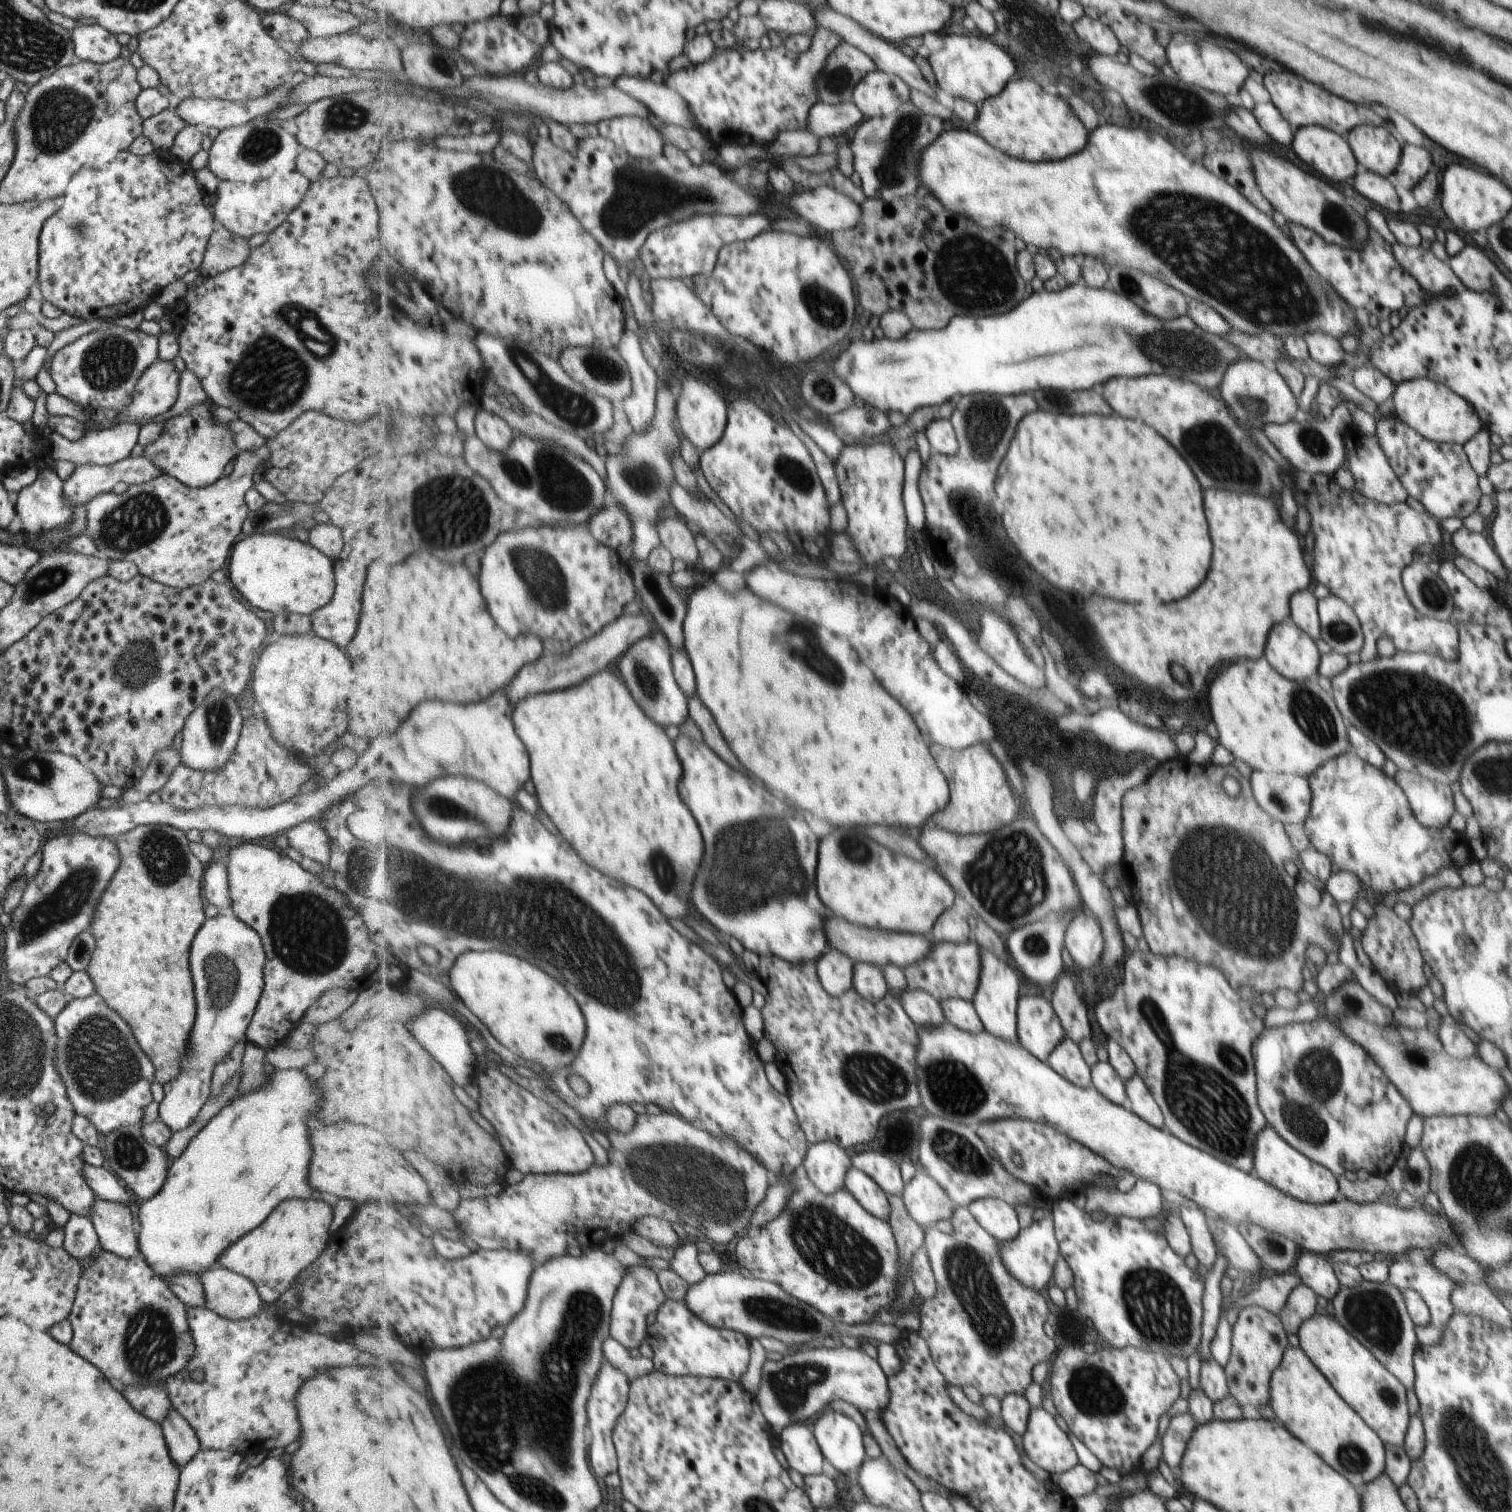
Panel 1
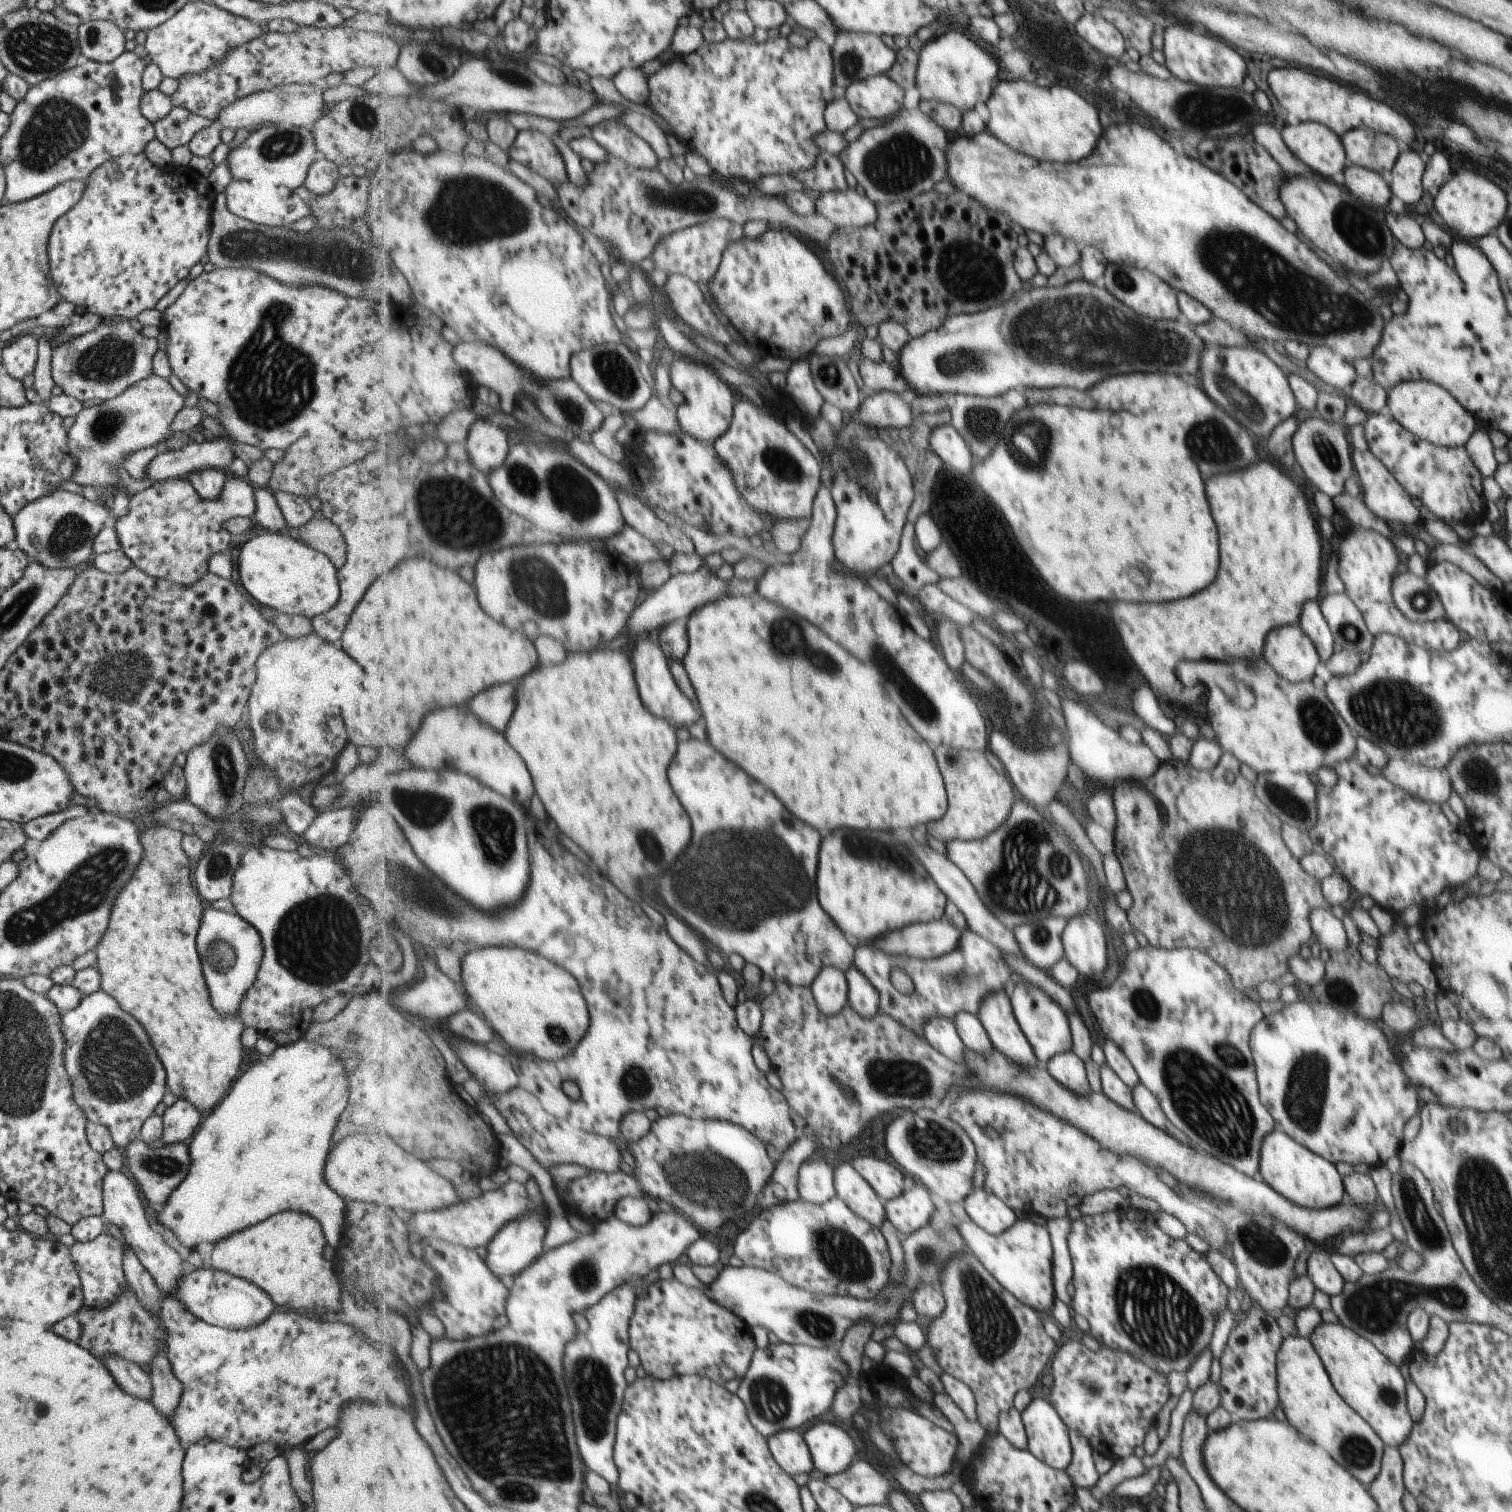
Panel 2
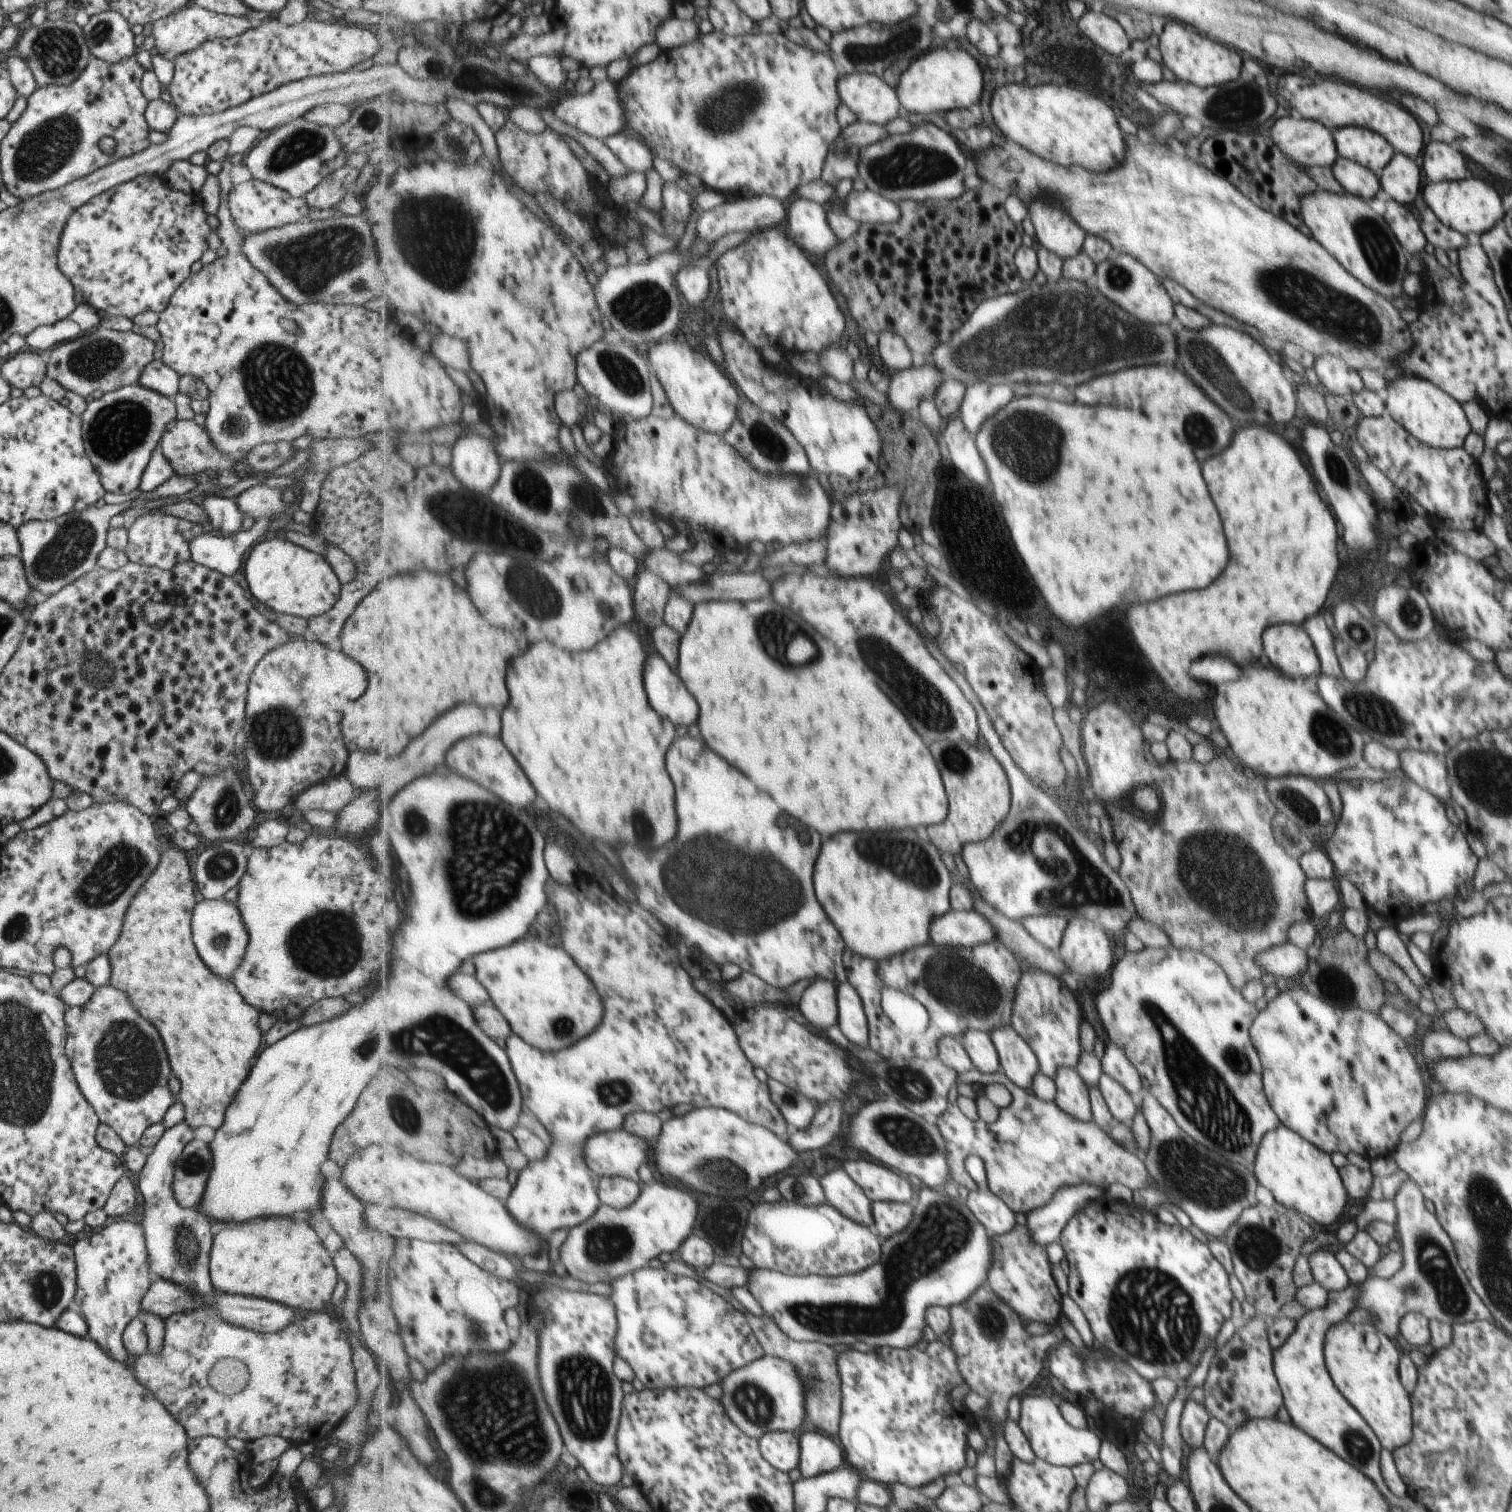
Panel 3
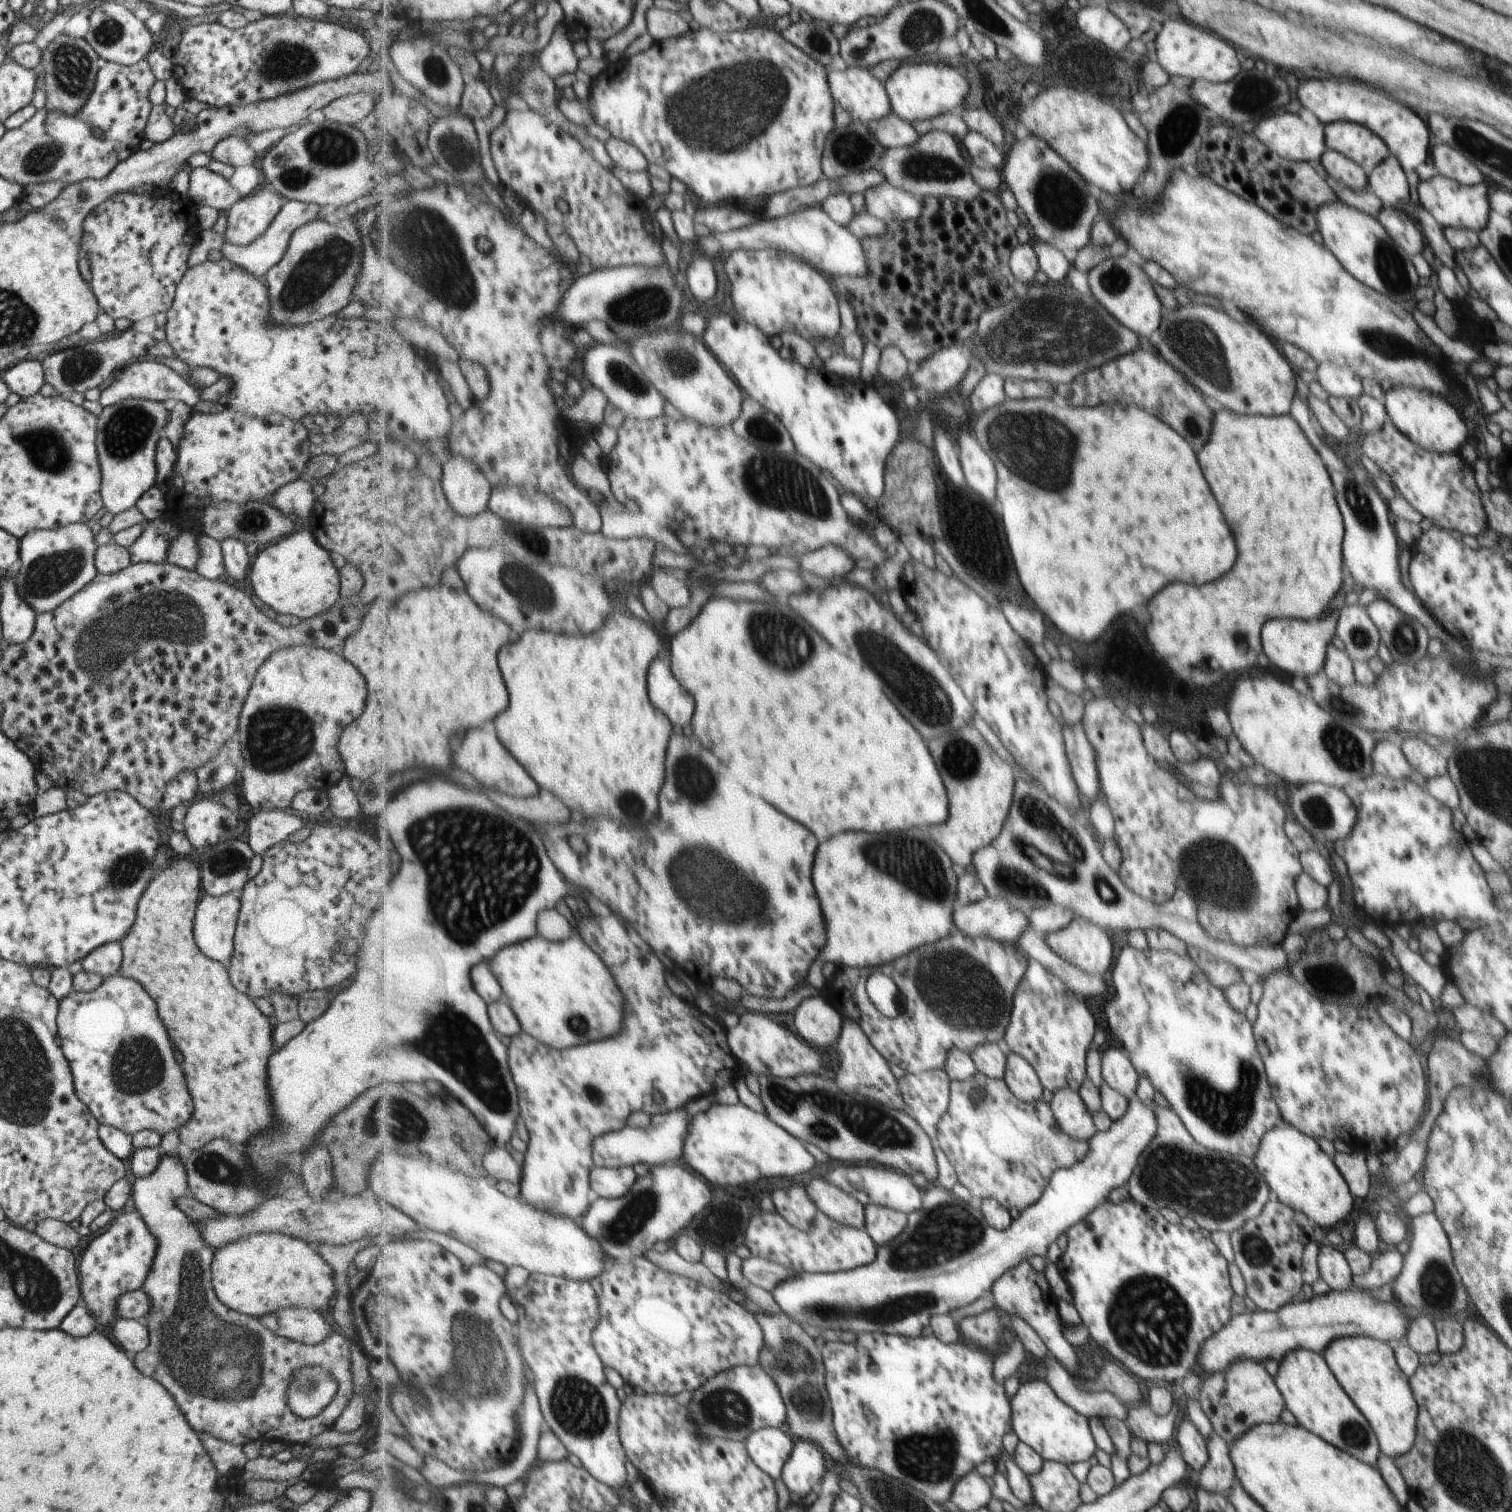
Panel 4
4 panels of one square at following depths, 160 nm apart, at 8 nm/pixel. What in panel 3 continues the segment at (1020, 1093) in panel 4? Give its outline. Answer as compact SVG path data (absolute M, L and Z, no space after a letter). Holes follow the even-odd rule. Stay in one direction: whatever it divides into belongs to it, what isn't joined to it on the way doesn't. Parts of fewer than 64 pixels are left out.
M1011 1025L992 1030L991 1036L998 1053L1002 1070L1016 1085L1024 1089L1032 1088L1035 1075L1042 1066L1034 1048Z

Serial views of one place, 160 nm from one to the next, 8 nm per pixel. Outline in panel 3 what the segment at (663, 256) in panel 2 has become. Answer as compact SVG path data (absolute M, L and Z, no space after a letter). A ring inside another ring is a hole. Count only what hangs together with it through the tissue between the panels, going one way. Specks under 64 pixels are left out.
M753 196L753 198L740 198L731 202L723 203L697 216L696 237L694 241L704 241L705 243L717 242L725 234L731 232L753 230L765 230L765 228L785 225L787 206L783 208L783 202L771 196Z

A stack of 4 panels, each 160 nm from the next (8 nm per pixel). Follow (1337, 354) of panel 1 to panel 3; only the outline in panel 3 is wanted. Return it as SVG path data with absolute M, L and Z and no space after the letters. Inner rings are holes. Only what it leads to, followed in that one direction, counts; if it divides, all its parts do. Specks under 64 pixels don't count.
M1321 355L1312 368L1322 392L1337 396L1352 396L1364 386L1358 372L1337 355Z

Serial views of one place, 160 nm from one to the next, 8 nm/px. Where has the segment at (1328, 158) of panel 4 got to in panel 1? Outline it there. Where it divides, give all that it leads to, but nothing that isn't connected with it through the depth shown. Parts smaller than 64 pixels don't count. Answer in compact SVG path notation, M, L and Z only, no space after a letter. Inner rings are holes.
M1361 168L1357 176L1353 178L1353 188L1363 198L1377 204L1379 209L1385 208L1391 212L1400 211L1397 194L1385 177Z

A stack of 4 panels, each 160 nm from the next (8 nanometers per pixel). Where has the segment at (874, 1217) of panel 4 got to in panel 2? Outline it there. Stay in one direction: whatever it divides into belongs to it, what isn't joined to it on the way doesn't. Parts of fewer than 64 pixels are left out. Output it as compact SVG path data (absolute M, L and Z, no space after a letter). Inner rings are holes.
M916 1181L901 1196L885 1201L887 1220L891 1221L904 1237L925 1227L936 1212L928 1186Z

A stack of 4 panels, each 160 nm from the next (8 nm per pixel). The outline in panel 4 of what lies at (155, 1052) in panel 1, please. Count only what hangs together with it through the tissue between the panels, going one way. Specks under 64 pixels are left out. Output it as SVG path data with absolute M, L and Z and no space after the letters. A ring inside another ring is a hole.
M187 856L169 860L169 864L163 866L163 868L155 874L149 881L149 884L145 887L145 890L141 893L139 900L136 902L133 922L131 923L129 930L118 941L118 945L122 952L118 973L123 978L138 982L143 987L143 990L149 995L149 998L155 1002L157 1016L159 1016L159 1020L165 1024L165 1030L167 1030L167 1034L169 1034L169 1040L175 1042L175 1050L179 1050L179 1054L181 1054L181 1058L183 1058L183 1064L180 1064L180 1066L183 1068L182 1071L186 1089L191 1097L192 1113L186 1122L178 1128L178 1137L181 1144L185 1144L191 1151L196 1148L201 1148L204 1145L204 1142L216 1138L225 1139L227 1142L244 1146L245 1140L247 1140L251 1134L261 1132L261 1126L263 1126L264 1131L272 1125L272 1116L271 1120L269 1120L269 1112L267 1112L267 1110L269 1110L269 1102L267 1102L267 1089L265 1086L265 1062L267 1062L269 1054L275 1049L272 1046L272 1030L274 1023L271 1018L263 1016L263 1014L255 1008L255 1004L251 997L247 998L245 994L239 994L239 992L233 988L233 985L229 980L228 970L222 964L205 957L194 943L192 920L196 904L198 903L197 900L199 900L199 883L200 874L197 867L190 859L187 859Z

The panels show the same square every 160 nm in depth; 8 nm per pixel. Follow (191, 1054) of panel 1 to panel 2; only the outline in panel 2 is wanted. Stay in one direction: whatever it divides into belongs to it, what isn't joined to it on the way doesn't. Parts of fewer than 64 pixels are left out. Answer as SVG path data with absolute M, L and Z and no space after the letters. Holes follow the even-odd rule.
M210 906L202 910L195 946L210 1005L223 1019L235 1017L260 968L263 951L258 932L237 913L230 914ZM179 1098L165 1107L162 1118L162 1135L158 1144L188 1141L198 1127L203 1114L186 1098Z

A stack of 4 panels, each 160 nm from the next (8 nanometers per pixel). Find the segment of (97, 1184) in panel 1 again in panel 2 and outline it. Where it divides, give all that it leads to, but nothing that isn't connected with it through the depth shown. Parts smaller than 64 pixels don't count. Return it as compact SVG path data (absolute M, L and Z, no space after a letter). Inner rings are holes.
M107 1171L102 1178L102 1213L99 1215L103 1223L115 1225L124 1236L125 1242L132 1248L138 1261L147 1270L153 1279L155 1286L166 1295L173 1293L178 1285L179 1279L187 1273L189 1267L186 1261L163 1240L161 1232L155 1232L147 1224L145 1208L137 1196L135 1184L120 1171Z

